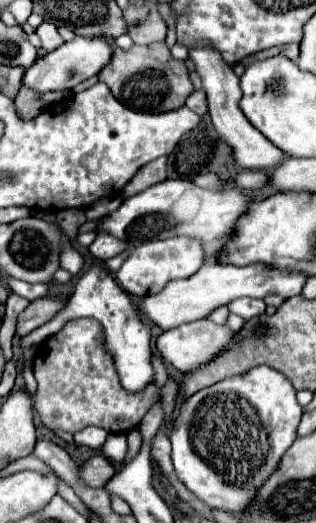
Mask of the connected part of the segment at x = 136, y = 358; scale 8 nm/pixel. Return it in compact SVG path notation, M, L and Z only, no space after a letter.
M93 266L79 278L75 292L71 294L65 308L51 322L47 322L47 326L41 326L22 337L22 349L25 350L32 344L45 342L47 338L61 329L61 326L65 324L65 318L75 320L75 318L85 318L85 316L95 318L103 326L103 346L111 354L113 364L115 364L117 374L119 374L119 382L127 392L131 392L131 394L143 392L149 384L155 382L155 370L151 364L149 328L137 318L129 294L125 294L125 290L121 290L121 286L117 286L115 278L103 266Z

